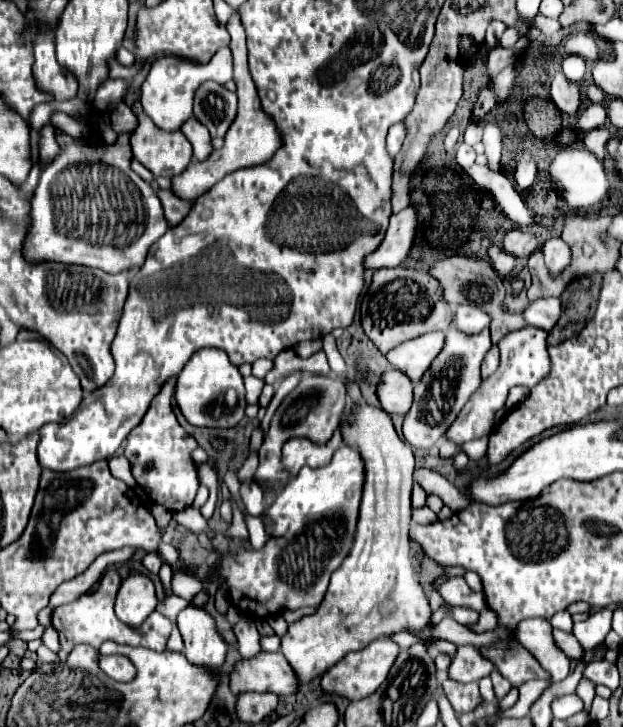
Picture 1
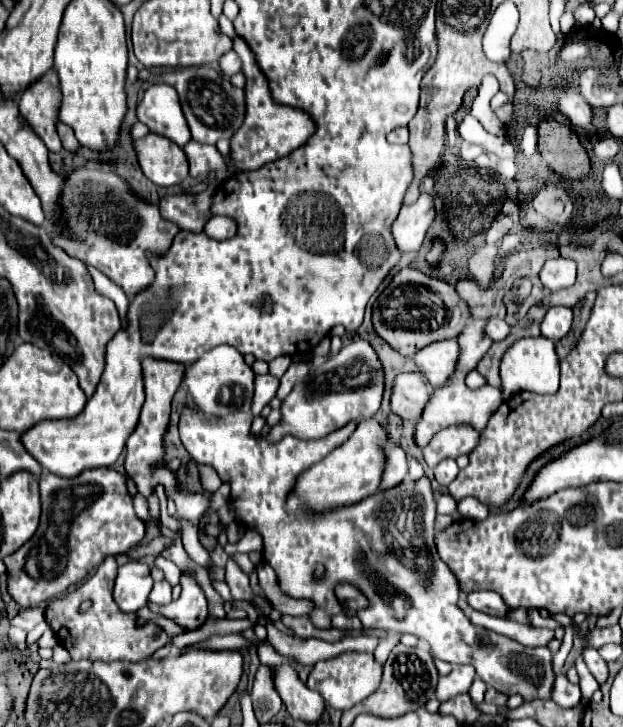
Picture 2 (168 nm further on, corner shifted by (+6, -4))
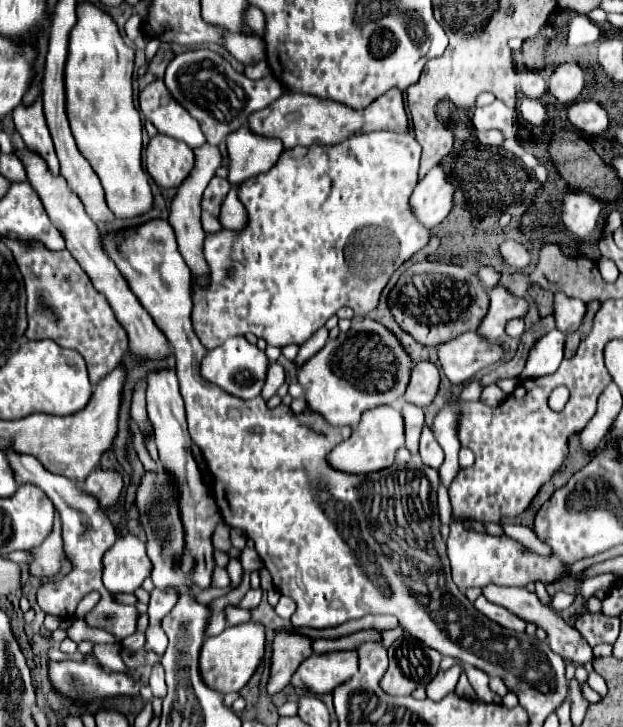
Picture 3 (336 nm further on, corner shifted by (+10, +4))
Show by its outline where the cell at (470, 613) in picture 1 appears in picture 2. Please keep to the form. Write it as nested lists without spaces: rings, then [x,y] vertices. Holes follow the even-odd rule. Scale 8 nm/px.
[[[472,611],[470,615],[472,623],[496,631],[500,635],[508,635],[510,639],[516,639],[518,643],[524,643],[528,647],[540,647],[540,645],[548,645],[550,639],[554,639],[554,631],[552,629],[542,629],[542,627],[532,627],[526,623],[518,623],[512,619],[500,619],[500,617],[492,617],[488,613],[482,611]]]

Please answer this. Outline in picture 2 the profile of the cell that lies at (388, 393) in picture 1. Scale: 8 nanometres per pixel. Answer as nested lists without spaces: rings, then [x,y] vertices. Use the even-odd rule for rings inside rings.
[[[400,373],[394,381],[394,393],[390,399],[392,411],[402,419],[418,421],[430,399],[428,385],[420,373]]]

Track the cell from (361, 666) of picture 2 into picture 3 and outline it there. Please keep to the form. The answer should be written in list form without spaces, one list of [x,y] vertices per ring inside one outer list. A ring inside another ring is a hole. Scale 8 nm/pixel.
[[[334,651],[324,655],[310,655],[292,677],[292,685],[314,695],[332,693],[340,683],[346,683],[356,675],[358,651]]]

